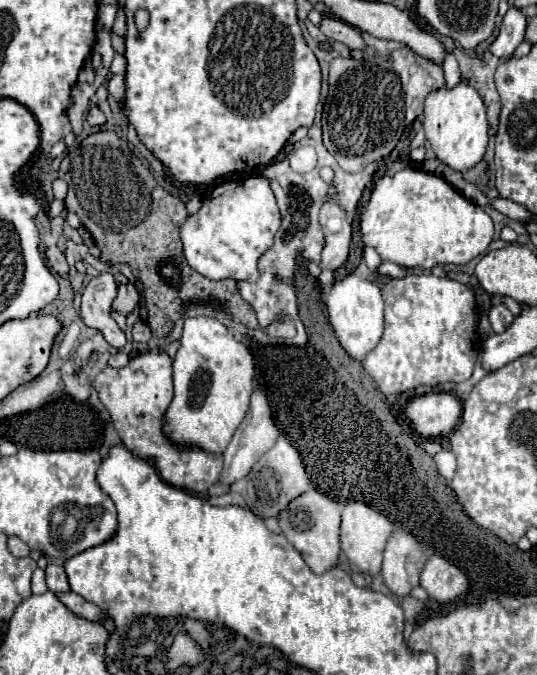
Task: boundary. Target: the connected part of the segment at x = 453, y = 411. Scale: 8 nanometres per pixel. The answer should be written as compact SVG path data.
M432 392L408 402L404 414L412 428L424 438L440 438L456 428L462 404L454 394Z

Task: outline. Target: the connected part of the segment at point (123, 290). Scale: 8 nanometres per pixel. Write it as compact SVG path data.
M120 284L118 286L118 296L112 302L112 310L116 310L116 312L126 316L132 310L136 310L138 302L140 302L140 294L138 294L136 286L134 284Z

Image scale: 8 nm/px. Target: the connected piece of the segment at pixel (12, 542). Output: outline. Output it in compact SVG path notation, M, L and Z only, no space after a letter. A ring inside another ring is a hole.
M10 536L8 538L8 550L14 554L14 556L28 556L30 554L30 548L16 536Z

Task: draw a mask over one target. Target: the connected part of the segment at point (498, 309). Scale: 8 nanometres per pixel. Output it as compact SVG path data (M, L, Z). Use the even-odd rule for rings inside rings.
M496 304L496 306L492 306L492 310L488 312L488 318L490 318L492 330L494 330L496 334L504 332L504 330L514 322L514 316L510 314L510 310L508 310L504 304Z

